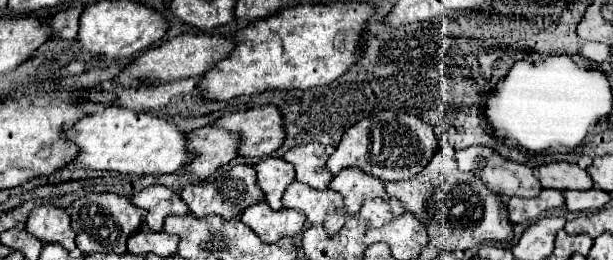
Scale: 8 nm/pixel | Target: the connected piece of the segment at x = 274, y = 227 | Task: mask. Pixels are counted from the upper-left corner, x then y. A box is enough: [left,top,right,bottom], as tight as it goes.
[241,201,305,243]

